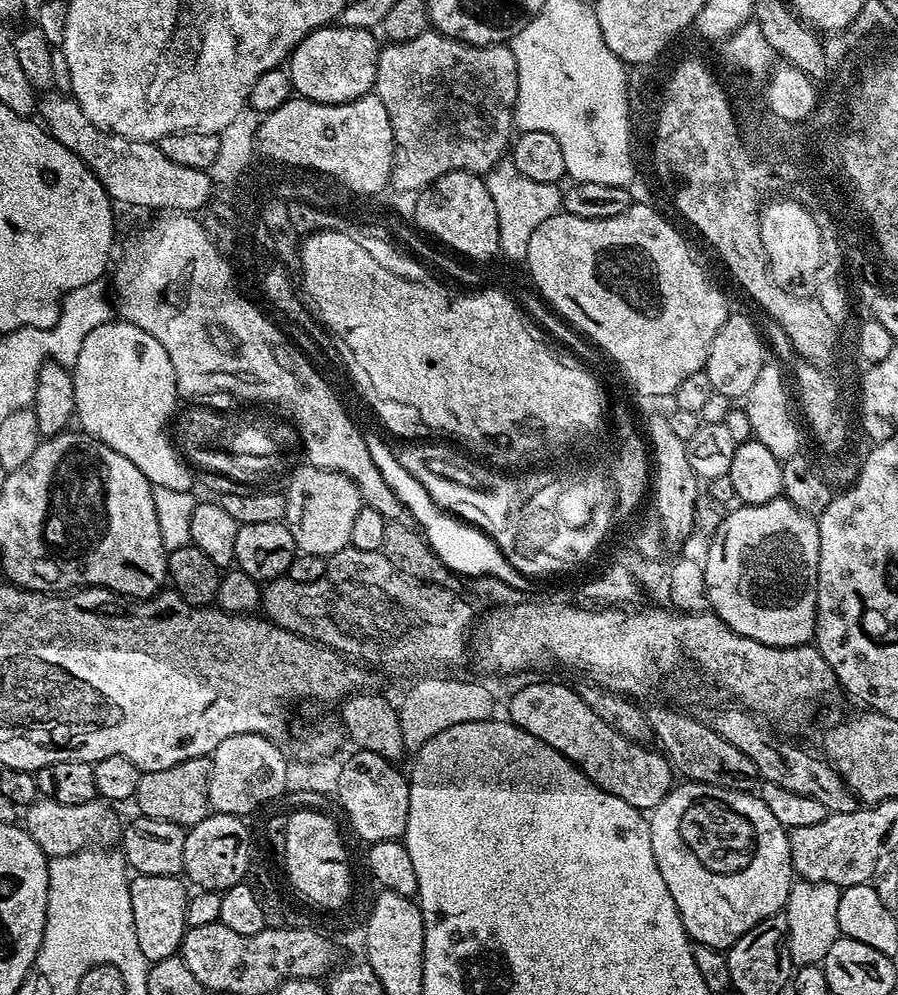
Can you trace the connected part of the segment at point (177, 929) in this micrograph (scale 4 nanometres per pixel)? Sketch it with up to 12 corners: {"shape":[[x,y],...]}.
{"shape":[[180,876],[129,879],[149,962],[177,955],[190,892]]}

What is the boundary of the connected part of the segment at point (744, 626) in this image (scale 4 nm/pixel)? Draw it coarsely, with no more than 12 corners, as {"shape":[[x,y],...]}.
{"shape":[[740,504],[703,557],[708,608],[775,648],[816,635],[818,523]]}

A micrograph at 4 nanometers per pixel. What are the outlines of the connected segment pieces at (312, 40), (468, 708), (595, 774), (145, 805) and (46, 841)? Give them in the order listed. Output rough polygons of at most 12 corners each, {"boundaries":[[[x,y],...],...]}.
{"boundaries":[[[316,28],[286,64],[295,95],[345,104],[376,86],[375,31]],[[428,674],[399,701],[404,747],[493,719],[476,680]],[[528,684],[506,716],[641,810],[674,787],[664,752],[610,730],[575,687]],[[211,756],[141,775],[136,812],[185,830],[209,816]],[[38,798],[22,826],[45,856],[119,841],[122,820],[97,798]]]}

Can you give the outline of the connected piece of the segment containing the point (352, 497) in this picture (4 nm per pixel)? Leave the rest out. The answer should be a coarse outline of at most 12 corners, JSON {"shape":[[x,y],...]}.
{"shape":[[302,464],[284,522],[302,553],[351,545],[364,506],[340,472]]}

